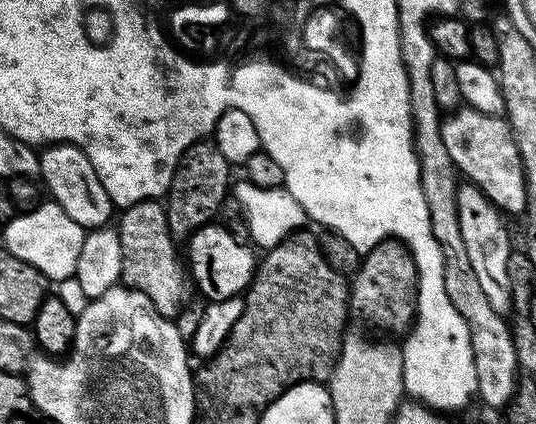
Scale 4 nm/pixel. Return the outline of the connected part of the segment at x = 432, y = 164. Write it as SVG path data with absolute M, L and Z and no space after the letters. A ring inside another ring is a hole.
M436 47L430 49L400 49L404 66L408 71L408 86L410 87L410 107L412 108L412 137L415 139L416 156L419 159L420 182L423 195L426 198L427 210L430 211L431 230L438 245L442 247L443 283L450 303L466 320L471 337L471 351L474 355L477 394L480 399L492 406L505 408L515 393L518 384L516 379L516 356L511 335L511 328L490 307L470 264L469 256L461 236L457 215L456 188L458 186L458 171L450 159L449 151L442 142L440 124L442 110L435 102L431 67L438 52Z

